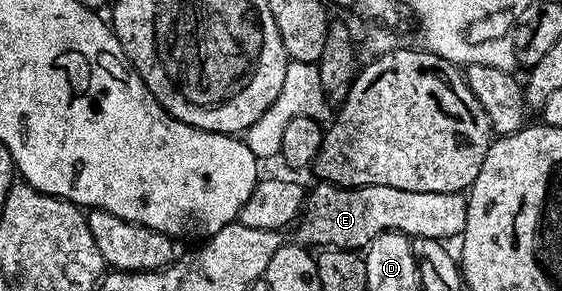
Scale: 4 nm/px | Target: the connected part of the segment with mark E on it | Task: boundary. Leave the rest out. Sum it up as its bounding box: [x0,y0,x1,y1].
[293,183,466,251]

